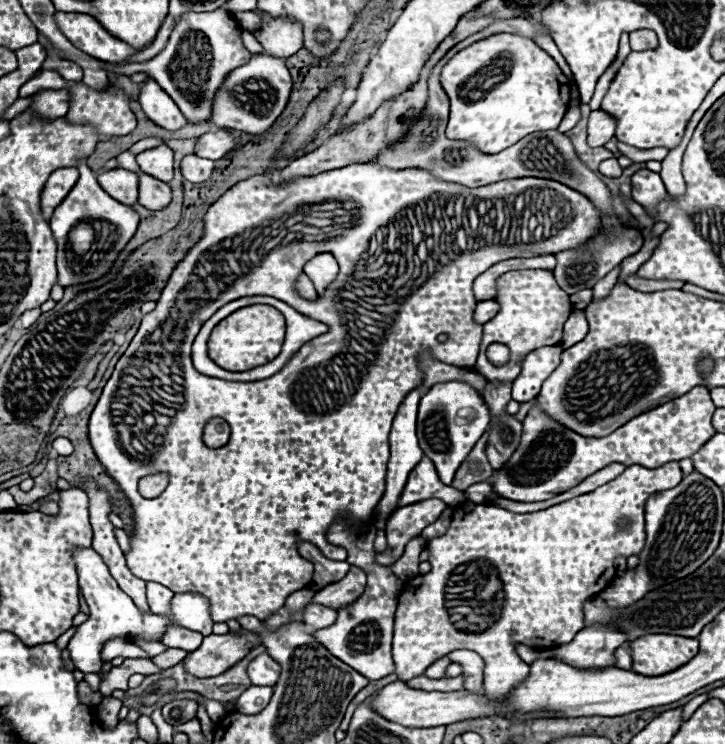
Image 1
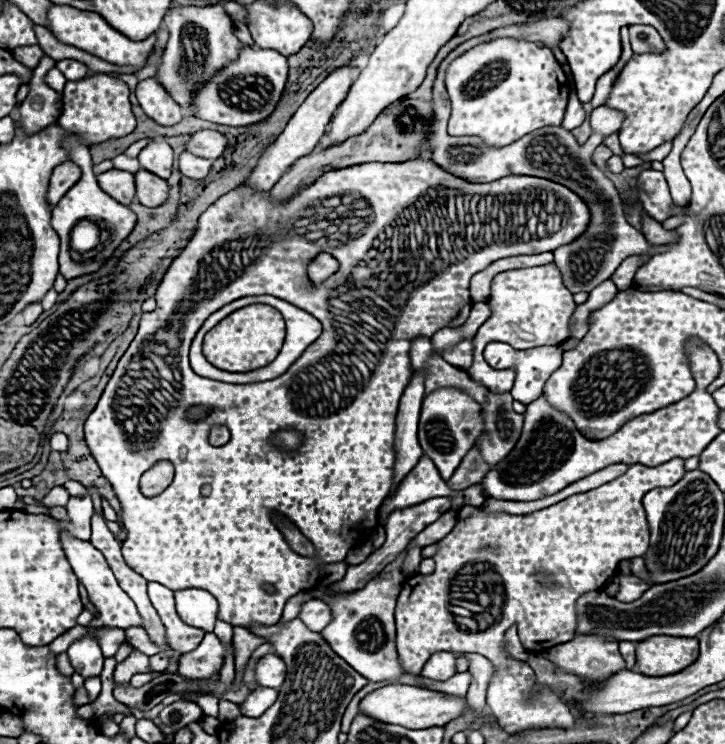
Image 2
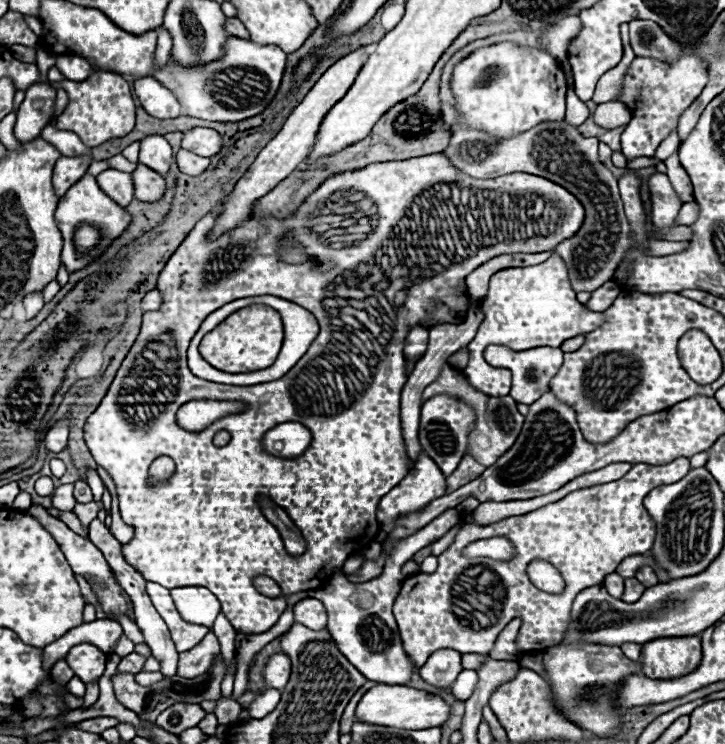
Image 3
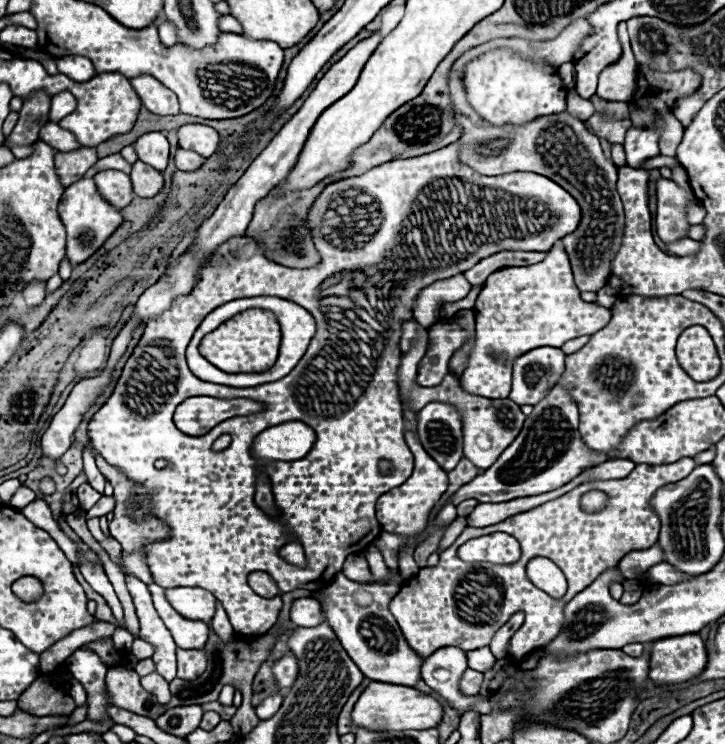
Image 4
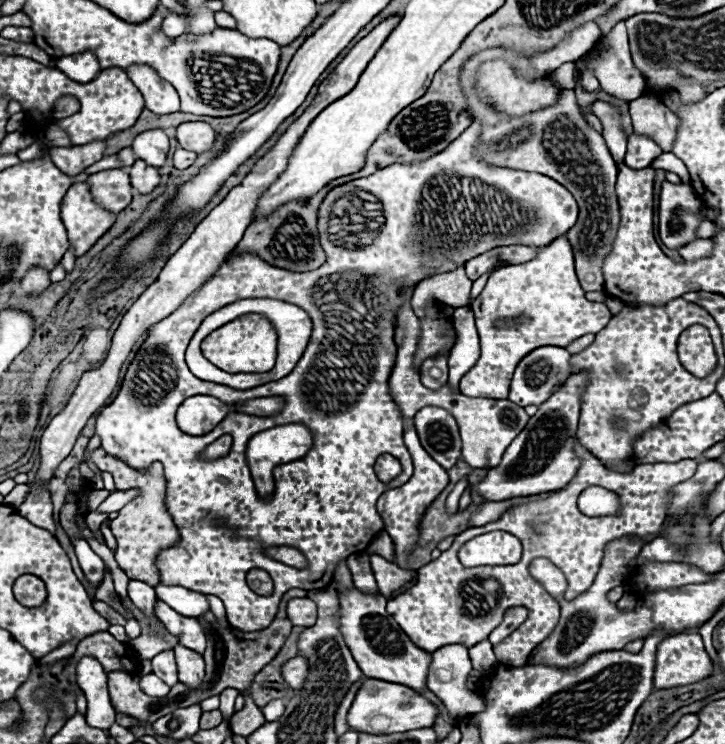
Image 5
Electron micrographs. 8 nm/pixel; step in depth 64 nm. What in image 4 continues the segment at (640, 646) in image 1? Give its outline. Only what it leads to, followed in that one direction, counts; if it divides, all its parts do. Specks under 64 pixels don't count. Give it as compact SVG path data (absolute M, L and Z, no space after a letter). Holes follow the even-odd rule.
M698 634L656 640L650 654L650 680L654 684L680 684L698 678L708 662Z

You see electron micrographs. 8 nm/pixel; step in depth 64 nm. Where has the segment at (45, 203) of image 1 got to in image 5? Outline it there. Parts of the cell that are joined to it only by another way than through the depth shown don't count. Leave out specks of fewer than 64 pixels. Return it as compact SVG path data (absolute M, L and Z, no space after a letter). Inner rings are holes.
M92 140L82 146L66 146L66 148L50 148L52 162L68 176L76 176L88 166L96 164L104 158L106 140Z

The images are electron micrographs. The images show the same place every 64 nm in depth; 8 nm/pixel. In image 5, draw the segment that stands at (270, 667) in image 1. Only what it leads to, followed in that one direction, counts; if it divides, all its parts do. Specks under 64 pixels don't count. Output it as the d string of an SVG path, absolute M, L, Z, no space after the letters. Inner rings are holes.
M296 656L282 666L282 676L290 688L300 690L300 688L304 688L306 680L308 680L308 670L310 670L308 660L302 656Z

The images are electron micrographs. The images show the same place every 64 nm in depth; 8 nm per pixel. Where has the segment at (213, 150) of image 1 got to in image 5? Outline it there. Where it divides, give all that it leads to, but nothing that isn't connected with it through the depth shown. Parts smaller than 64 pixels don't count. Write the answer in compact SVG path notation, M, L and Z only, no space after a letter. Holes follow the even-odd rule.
M182 122L176 126L176 138L184 150L202 154L212 148L216 134L206 122Z

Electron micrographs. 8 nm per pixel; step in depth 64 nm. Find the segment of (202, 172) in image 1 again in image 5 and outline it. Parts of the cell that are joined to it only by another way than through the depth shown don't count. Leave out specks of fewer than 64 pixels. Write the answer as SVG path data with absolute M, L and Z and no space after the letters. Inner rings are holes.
M178 148L178 150L174 152L174 168L178 168L178 170L184 170L184 168L192 166L194 160L196 160L196 154L190 152L190 150Z

